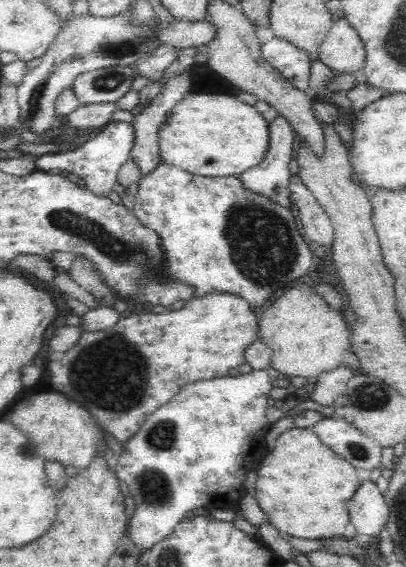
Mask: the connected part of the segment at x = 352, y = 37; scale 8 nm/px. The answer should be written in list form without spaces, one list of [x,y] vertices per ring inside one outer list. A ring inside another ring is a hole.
[[[337,19],[319,47],[319,60],[333,72],[364,69],[365,44],[347,19]]]

